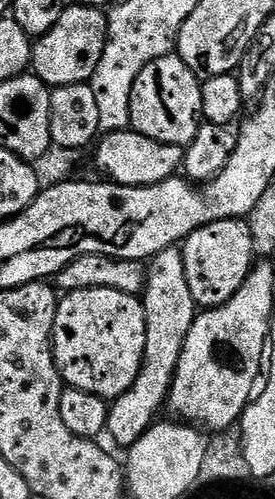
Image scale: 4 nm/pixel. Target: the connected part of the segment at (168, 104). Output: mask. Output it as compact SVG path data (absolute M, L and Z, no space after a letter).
M176 53L151 61L151 65L135 77L135 89L131 89L132 130L143 133L143 137L151 141L163 141L176 147L188 145L203 122L201 84L202 80Z

